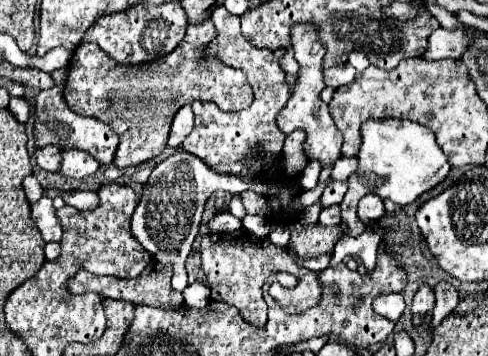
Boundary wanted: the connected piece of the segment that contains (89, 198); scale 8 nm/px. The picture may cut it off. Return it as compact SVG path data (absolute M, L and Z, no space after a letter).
M74 191L64 199L68 205L76 207L78 211L94 211L100 205L100 197L96 191Z

